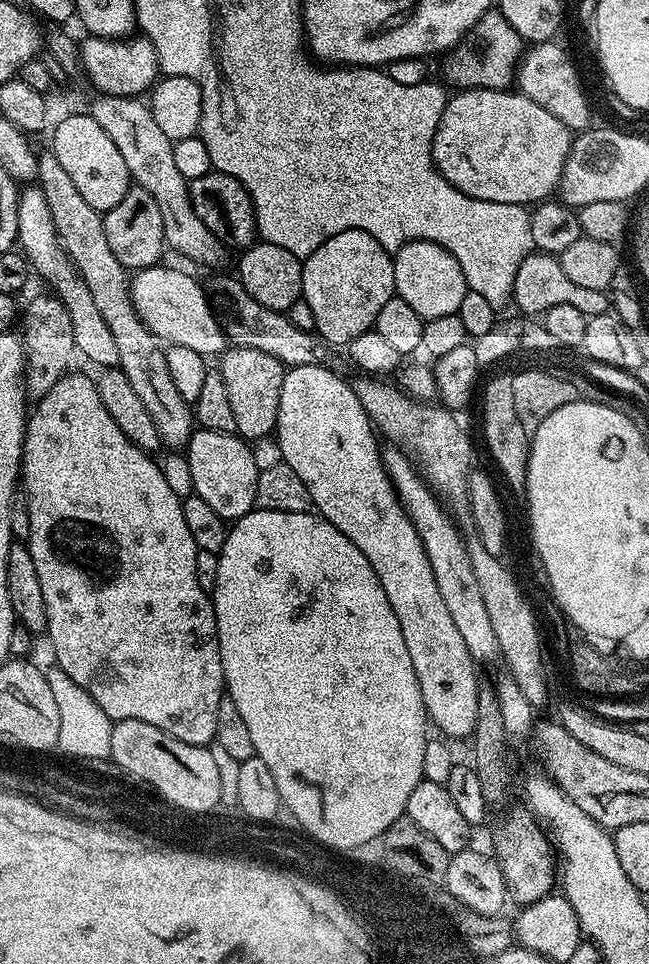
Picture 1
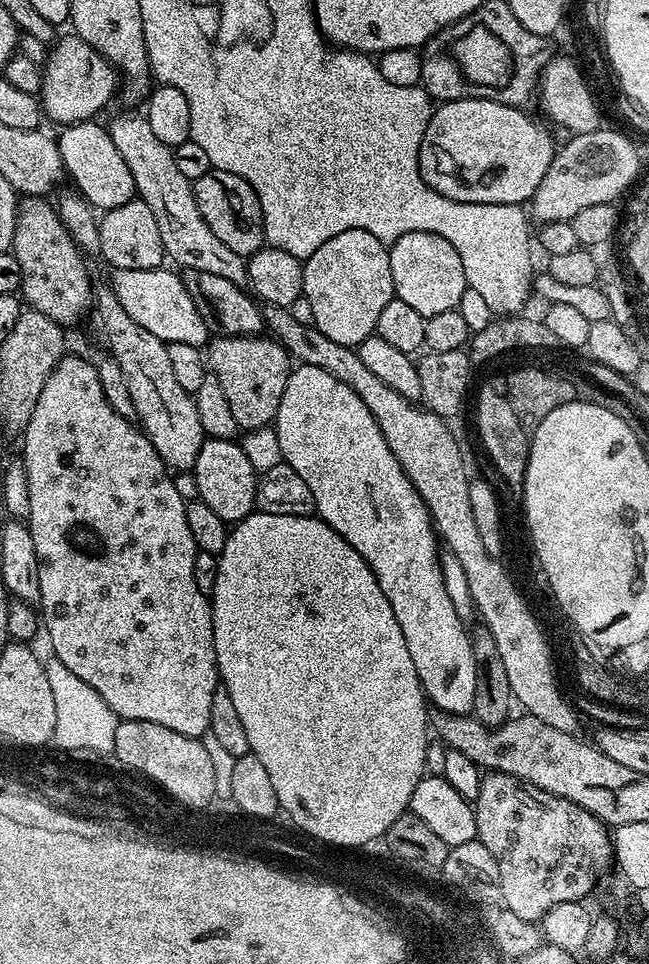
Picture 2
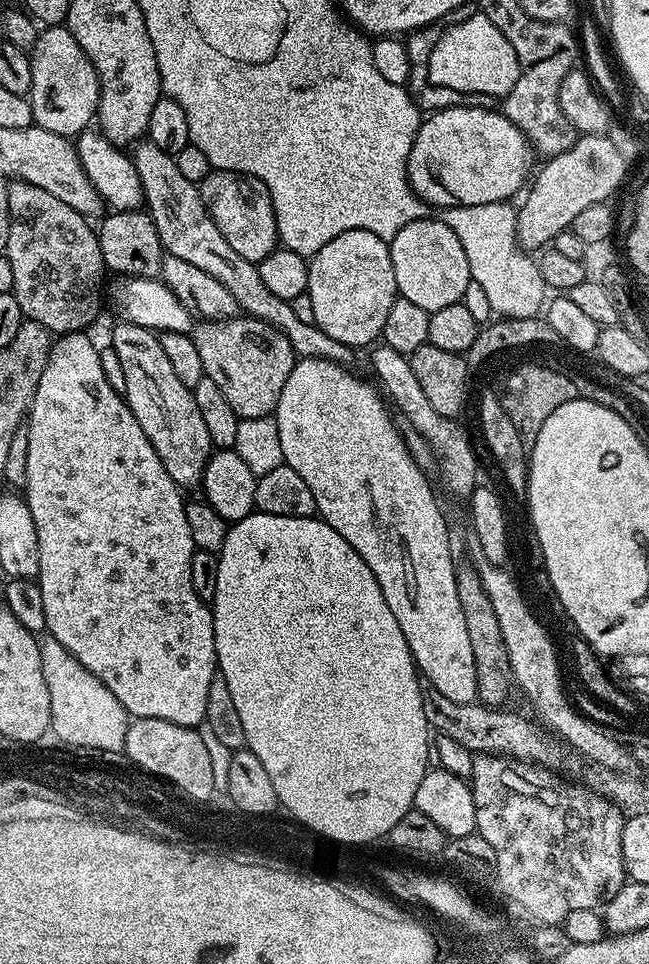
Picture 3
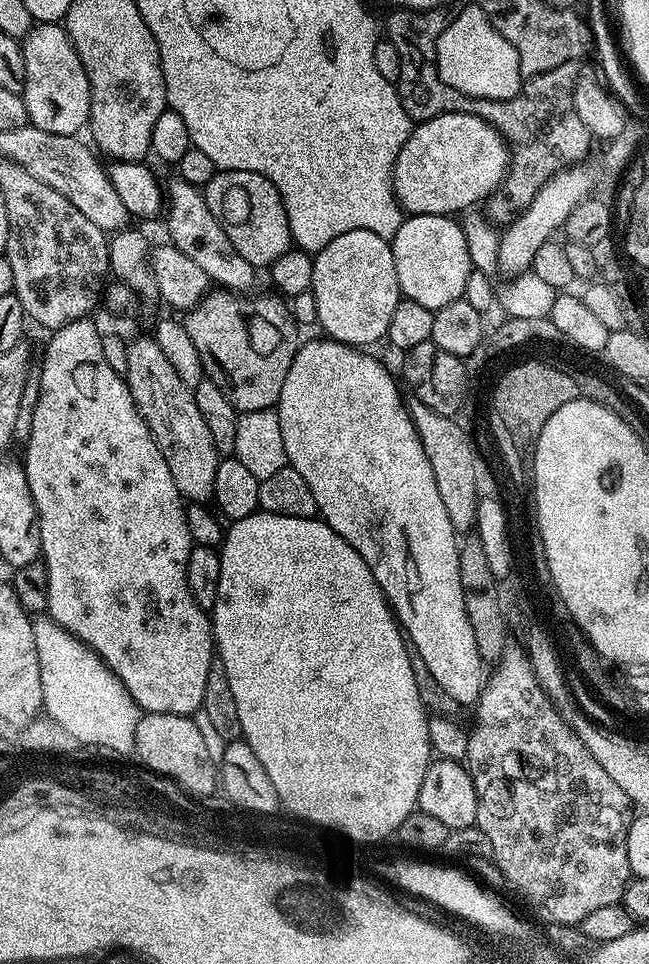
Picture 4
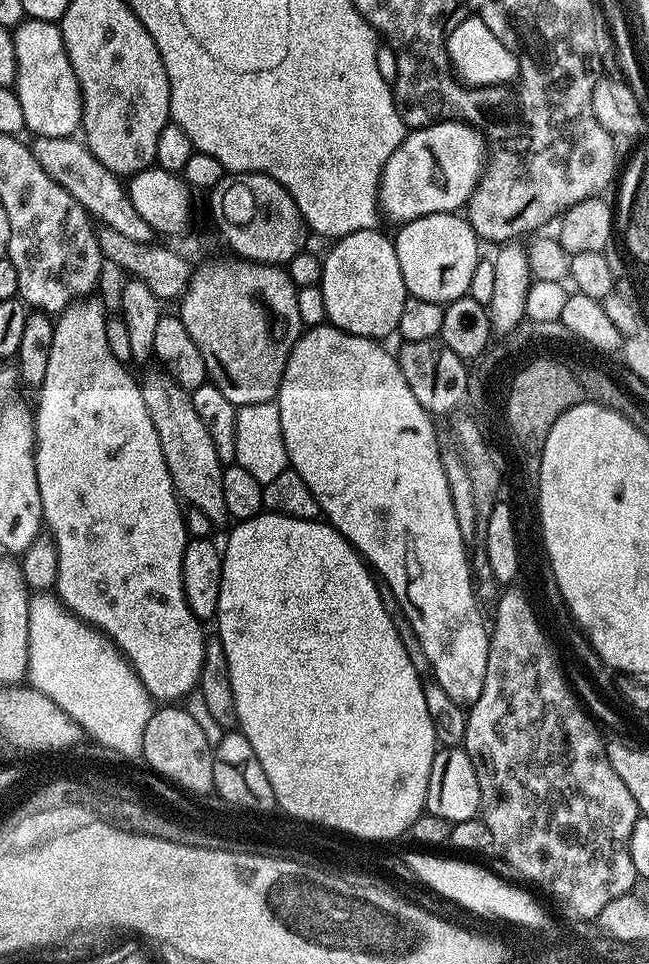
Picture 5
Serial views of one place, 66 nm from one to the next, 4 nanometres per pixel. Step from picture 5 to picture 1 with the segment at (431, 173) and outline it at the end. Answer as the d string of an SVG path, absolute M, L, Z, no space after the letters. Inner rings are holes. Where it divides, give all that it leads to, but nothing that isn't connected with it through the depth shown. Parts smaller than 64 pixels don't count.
M466 88L449 95L448 104L444 108L442 118L436 127L434 142L432 143L432 161L436 163L436 171L446 182L450 182L462 194L470 198L478 198L486 202L506 202L507 204L523 204L525 206L535 206L551 197L557 191L562 178L562 170L566 166L566 158L572 149L574 139L573 129L568 128L550 110L542 110L538 102L526 98L523 92L519 90L505 90L503 88Z

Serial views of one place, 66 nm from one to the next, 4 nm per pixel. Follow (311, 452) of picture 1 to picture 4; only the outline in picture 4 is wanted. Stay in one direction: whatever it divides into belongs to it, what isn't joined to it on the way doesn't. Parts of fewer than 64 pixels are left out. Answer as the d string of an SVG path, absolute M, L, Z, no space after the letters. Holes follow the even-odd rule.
M319 338L320 340L308 340L305 339L301 343L300 349L296 351L296 357L294 362L290 366L290 374L286 374L286 382L284 383L284 389L280 395L280 402L278 405L278 413L280 415L281 430L282 430L282 442L285 446L285 458L287 460L287 467L298 470L298 474L302 474L303 480L306 482L306 486L310 486L310 494L314 494L314 502L316 503L316 511L318 513L319 519L323 520L325 524L328 524L332 527L336 533L339 534L342 539L346 542L350 542L350 546L354 546L354 550L358 550L358 554L366 562L366 566L370 566L370 574L374 574L374 578L378 582L378 586L384 591L384 597L388 599L389 605L407 639L412 641L414 646L418 648L420 654L422 654L423 661L426 662L427 669L434 674L435 681L438 682L438 685L442 686L442 690L446 694L450 694L450 698L454 698L454 702L458 702L462 706L472 706L477 703L480 699L480 691L484 688L486 683L486 663L483 658L479 656L478 645L474 638L473 627L470 624L470 620L467 617L466 612L466 602L464 601L465 594L462 586L462 582L459 581L459 552L460 544L458 543L458 533L454 530L454 526L450 522L450 514L446 514L446 505L442 503L442 494L438 494L438 482L434 482L434 470L430 470L430 458L426 458L426 450L422 450L422 442L418 438L416 433L416 427L412 421L412 417L408 414L408 405L406 403L405 397L400 397L400 388L401 385L398 383L396 385L396 380L375 360L372 356L367 356L367 351L361 350L359 347L343 344L337 340L331 338Z

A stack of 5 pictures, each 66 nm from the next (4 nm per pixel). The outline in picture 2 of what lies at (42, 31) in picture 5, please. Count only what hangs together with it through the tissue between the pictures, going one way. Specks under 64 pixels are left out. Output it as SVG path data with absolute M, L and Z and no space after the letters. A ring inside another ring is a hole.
M61 35L47 49L47 60L42 65L38 99L43 115L59 126L77 124L99 117L99 112L118 92L118 73L110 61L90 47L81 36Z

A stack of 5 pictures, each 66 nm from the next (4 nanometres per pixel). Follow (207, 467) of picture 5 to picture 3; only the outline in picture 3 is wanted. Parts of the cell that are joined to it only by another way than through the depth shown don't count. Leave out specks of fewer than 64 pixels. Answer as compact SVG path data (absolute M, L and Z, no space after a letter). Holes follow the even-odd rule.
M120 322L117 325L110 346L118 354L118 362L122 362L126 377L126 390L122 393L124 401L130 406L134 418L138 418L138 426L142 426L146 438L150 438L150 446L154 446L158 458L162 458L166 474L170 474L181 489L188 490L195 484L197 487L203 481L206 462L213 454L214 445L198 411L198 402L194 402L192 389L178 382L157 333L137 324Z

